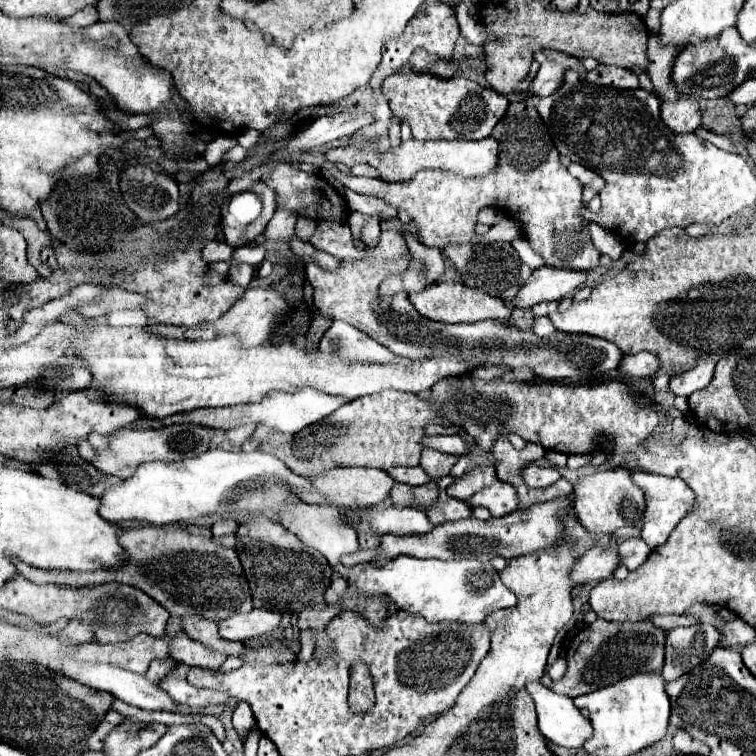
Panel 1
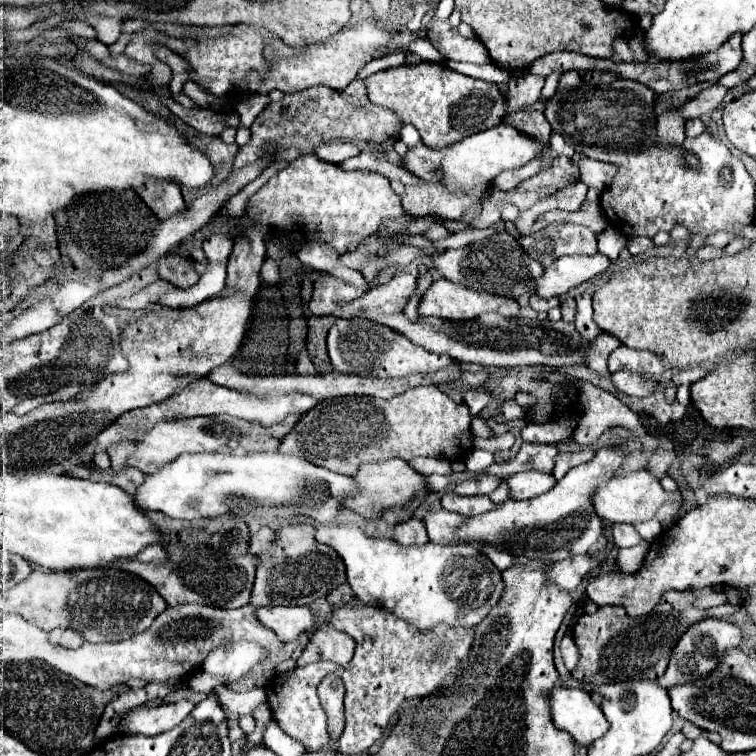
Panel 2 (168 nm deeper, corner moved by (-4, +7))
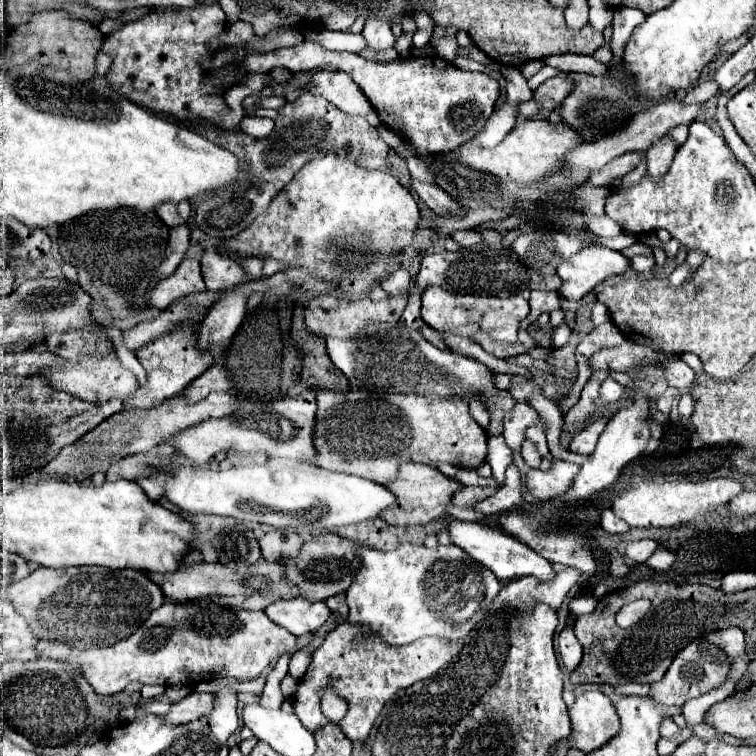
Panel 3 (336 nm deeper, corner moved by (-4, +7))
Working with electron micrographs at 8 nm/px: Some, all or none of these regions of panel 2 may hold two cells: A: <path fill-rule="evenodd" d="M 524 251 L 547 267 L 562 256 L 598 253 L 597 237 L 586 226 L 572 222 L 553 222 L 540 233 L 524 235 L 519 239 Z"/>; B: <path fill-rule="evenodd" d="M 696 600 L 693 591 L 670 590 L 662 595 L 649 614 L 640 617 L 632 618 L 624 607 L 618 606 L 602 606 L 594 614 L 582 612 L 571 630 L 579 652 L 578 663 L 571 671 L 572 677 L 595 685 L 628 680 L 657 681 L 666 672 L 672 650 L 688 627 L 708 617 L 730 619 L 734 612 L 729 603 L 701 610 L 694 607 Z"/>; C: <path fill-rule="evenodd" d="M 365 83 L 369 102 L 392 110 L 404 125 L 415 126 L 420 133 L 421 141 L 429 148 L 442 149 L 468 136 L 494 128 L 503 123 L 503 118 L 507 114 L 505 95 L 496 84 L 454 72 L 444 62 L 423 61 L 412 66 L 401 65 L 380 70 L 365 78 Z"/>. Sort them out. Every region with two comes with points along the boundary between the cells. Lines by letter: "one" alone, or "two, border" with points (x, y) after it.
A: one
B: one
C: one

